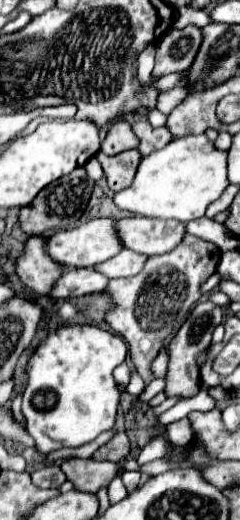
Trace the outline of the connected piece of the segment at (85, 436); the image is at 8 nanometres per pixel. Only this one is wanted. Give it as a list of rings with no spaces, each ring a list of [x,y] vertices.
[[[88,323],[86,325],[62,325],[62,327],[58,327],[54,333],[50,333],[40,343],[40,347],[34,351],[34,355],[28,361],[28,377],[30,379],[28,379],[28,387],[24,391],[24,399],[22,399],[22,415],[26,419],[26,431],[34,437],[36,449],[40,453],[48,455],[48,453],[52,453],[56,449],[62,449],[62,447],[80,447],[80,445],[86,445],[86,443],[94,441],[102,431],[114,427],[114,423],[116,423],[116,409],[118,409],[118,401],[120,401],[120,389],[118,389],[118,385],[116,385],[114,377],[112,377],[112,371],[114,371],[116,365],[124,363],[126,353],[128,353],[128,347],[126,347],[126,343],[124,343],[124,339],[120,335],[114,335],[108,329],[102,329],[98,325],[88,325]]]

